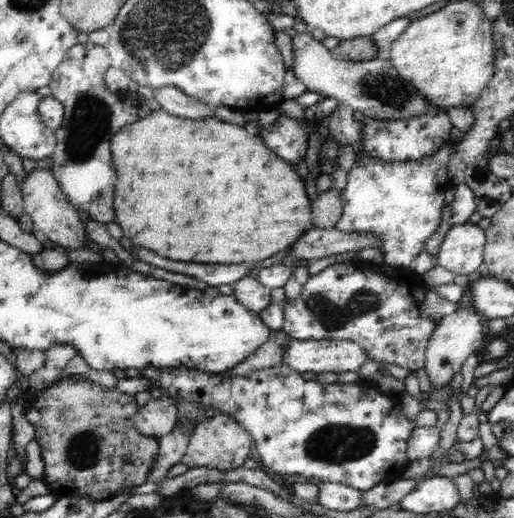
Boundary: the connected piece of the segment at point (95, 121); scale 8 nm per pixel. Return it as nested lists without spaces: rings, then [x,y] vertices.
[[[91,41],[86,44],[77,43],[68,50],[67,57],[53,74],[48,85],[52,96],[64,105],[63,123],[56,129],[57,147],[51,155],[53,175],[59,182],[59,187],[67,196],[68,202],[75,209],[82,209],[90,215],[90,219],[101,223],[113,223],[113,187],[115,187],[115,167],[111,161],[110,144],[116,133],[127,123],[137,121],[139,103],[128,95],[128,91],[113,93],[105,85],[105,75],[111,67],[110,57],[106,47],[94,45]]]

